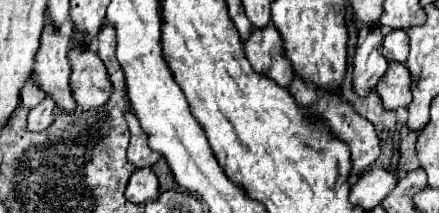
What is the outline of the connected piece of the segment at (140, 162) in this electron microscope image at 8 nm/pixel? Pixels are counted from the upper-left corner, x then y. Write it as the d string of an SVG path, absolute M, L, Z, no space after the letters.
M126 112L124 114L128 126L130 126L130 144L128 144L128 162L134 164L136 168L146 168L146 166L152 166L160 160L160 154L150 150L148 148L148 142L146 142L146 134L142 132L136 116L132 112Z

